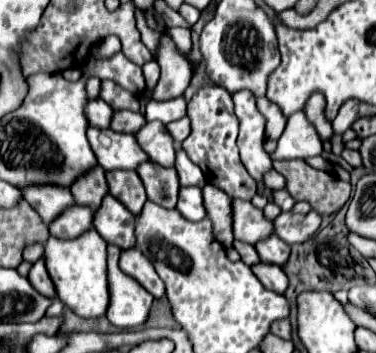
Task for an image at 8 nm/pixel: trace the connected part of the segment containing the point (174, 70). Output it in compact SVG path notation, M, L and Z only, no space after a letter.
M166 34L160 38L160 48L158 48L158 64L162 68L162 76L152 90L152 100L172 100L188 88L192 80L192 70L190 64L184 56L174 50L174 44Z

